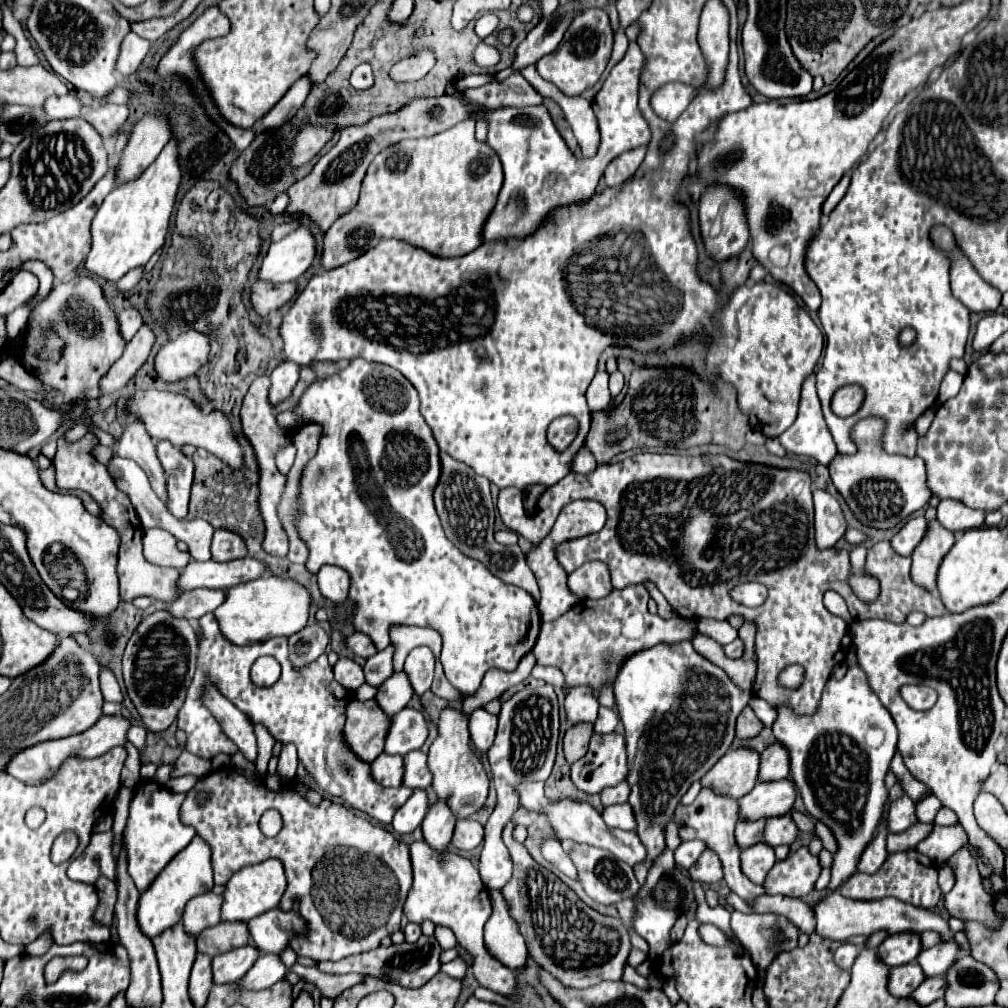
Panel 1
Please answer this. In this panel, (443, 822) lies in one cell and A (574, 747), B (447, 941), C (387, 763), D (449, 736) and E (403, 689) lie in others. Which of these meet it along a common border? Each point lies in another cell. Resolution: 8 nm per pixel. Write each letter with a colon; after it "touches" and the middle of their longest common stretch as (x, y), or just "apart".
A: apart
B: apart
C: apart
D: touches (449, 806)
E: apart

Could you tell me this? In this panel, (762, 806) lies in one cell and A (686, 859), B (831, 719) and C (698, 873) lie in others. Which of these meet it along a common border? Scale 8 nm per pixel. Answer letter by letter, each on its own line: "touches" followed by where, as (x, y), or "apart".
A: apart
B: touches (794, 783)
C: apart

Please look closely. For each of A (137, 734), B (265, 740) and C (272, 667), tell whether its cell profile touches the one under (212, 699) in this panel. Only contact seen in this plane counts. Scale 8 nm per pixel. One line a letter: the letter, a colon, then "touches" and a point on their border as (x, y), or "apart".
A: apart
B: touches (256, 743)
C: apart

